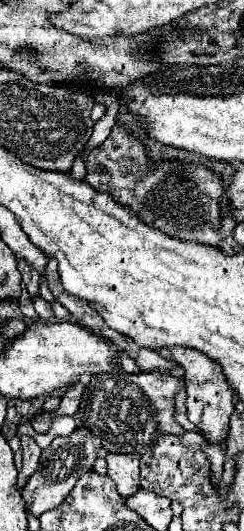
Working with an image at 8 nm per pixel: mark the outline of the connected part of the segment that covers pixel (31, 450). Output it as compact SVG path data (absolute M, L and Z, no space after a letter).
M20 436L20 442L22 442L22 450L24 450L24 460L22 460L22 470L18 474L18 488L24 488L26 480L38 470L42 450L32 436Z

